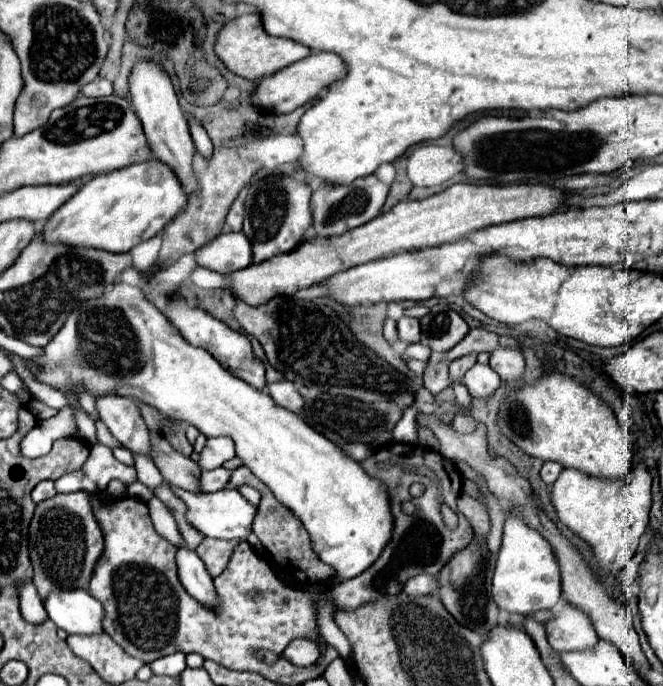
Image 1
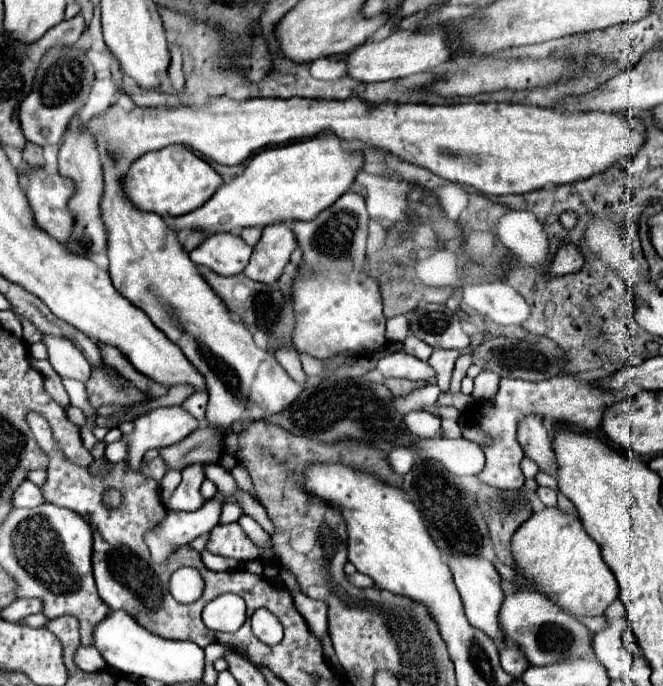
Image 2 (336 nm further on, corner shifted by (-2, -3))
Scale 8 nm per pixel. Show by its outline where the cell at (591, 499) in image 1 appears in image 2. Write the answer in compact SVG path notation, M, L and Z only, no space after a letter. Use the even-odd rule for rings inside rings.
M547 507L533 513L513 535L511 555L517 565L513 589L539 591L549 601L575 615L597 617L619 597L619 585L613 571L605 565L599 545L585 533L577 517L561 513L557 507Z

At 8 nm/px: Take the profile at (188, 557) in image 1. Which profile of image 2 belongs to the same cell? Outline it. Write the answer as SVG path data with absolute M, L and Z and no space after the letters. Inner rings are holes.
M203 551L201 553L203 557L203 563L207 569L211 571L231 571L231 569L237 569L239 563L235 559L227 559L227 557L219 557L219 555L213 555L209 551Z

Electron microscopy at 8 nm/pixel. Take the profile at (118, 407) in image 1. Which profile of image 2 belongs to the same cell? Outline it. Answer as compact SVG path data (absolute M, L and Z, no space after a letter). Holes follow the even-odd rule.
M43 335L43 343L49 353L51 367L61 377L71 377L79 381L87 381L91 375L91 365L83 357L83 353L69 341L57 335Z

